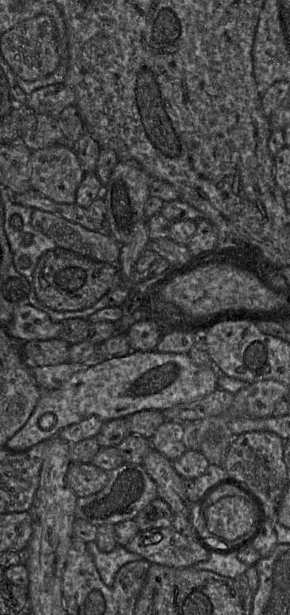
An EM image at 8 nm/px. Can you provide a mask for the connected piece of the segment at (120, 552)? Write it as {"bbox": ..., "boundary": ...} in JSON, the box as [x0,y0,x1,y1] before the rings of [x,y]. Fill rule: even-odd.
{"bbox":[87,542,143,586],"boundary":[[[88,542],[87,549],[92,555],[101,580],[107,586],[112,586],[118,570],[126,563],[143,559],[139,554],[128,551],[125,547],[117,545],[110,552],[102,552],[96,542]]]}

